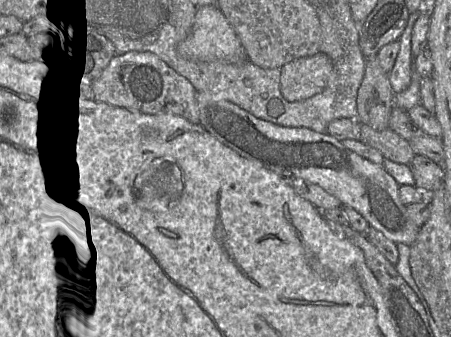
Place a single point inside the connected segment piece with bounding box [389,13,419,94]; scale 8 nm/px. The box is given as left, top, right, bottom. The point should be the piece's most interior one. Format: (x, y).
(400, 76)

